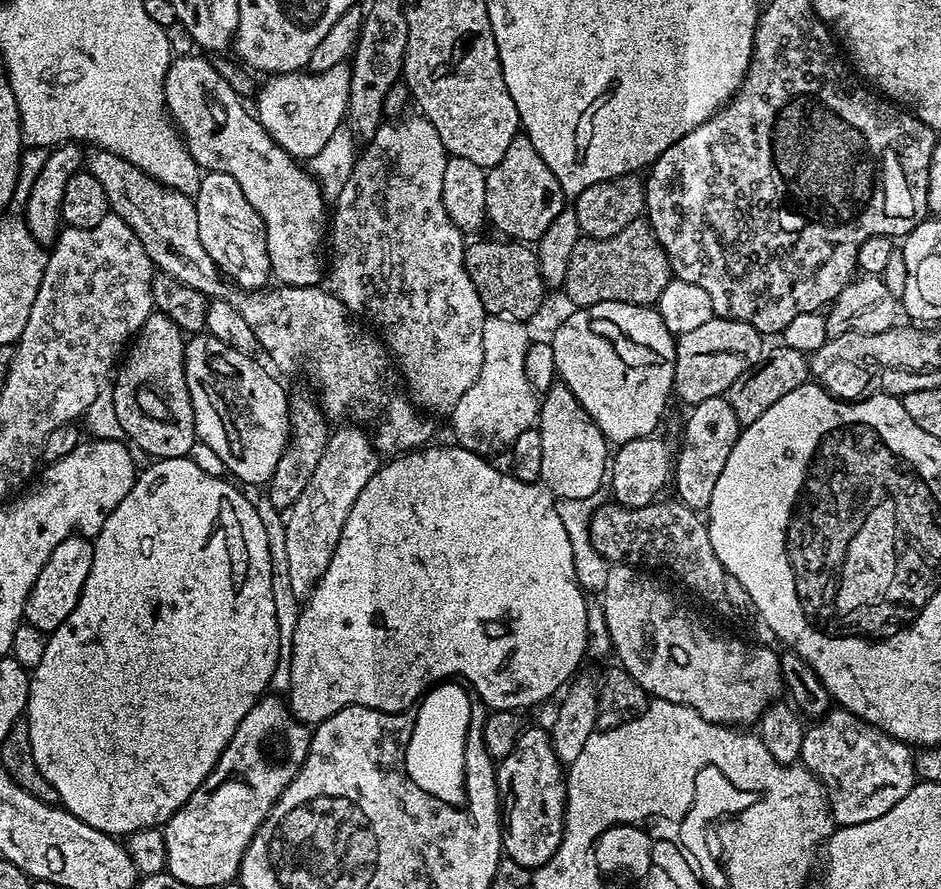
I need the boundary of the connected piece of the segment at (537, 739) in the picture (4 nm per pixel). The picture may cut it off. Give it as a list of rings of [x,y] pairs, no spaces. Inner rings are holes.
[[[525,727],[510,754],[496,764],[496,785],[502,805],[502,852],[529,870],[541,868],[558,850],[564,833],[566,768],[560,763],[547,727]]]

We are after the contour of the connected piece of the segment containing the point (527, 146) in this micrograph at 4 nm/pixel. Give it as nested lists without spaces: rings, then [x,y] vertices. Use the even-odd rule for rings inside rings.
[[[518,134],[506,150],[498,166],[487,169],[486,212],[487,223],[496,227],[501,237],[516,242],[536,242],[566,208],[566,197],[558,178],[542,162],[542,154],[534,150],[530,138]]]

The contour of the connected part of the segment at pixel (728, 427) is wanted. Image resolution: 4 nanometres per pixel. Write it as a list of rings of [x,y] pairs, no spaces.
[[[724,396],[706,398],[702,402],[691,405],[688,421],[684,424],[684,437],[680,440],[680,453],[674,456],[674,467],[670,475],[671,483],[676,483],[675,499],[687,508],[707,510],[710,498],[714,498],[714,485],[717,484],[726,458],[730,458],[730,450],[738,442],[742,426],[738,422],[738,414],[734,414],[734,406]]]

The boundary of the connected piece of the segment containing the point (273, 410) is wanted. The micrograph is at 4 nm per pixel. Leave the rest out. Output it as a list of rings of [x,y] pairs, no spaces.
[[[196,334],[184,348],[186,386],[193,403],[199,443],[204,443],[228,467],[229,477],[267,482],[288,445],[289,393],[284,393],[267,367],[264,369],[252,360],[256,358],[226,346],[226,342],[218,342],[218,338]]]

